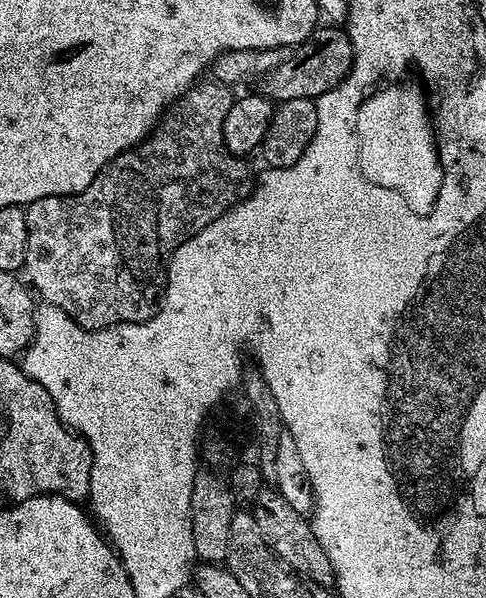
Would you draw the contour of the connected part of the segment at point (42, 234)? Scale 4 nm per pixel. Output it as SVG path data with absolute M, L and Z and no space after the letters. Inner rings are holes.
M209 81L198 82L196 85L190 87L189 92L186 93L186 95L181 96L181 98L178 99L177 102L174 103L173 106L165 112L164 116L168 117L169 119L169 127L165 127L165 131L154 130L148 139L142 139L136 147L128 151L124 151L123 154L114 157L114 159L110 161L110 163L108 163L108 165L106 165L106 167L103 168L100 173L97 174L95 181L91 185L87 185L87 189L85 191L80 191L77 195L52 195L51 197L43 197L39 201L30 203L25 207L25 216L27 217L27 257L25 258L25 266L23 271L24 274L29 274L30 280L28 279L28 282L31 284L32 290L36 292L38 296L41 294L40 298L44 300L44 302L55 305L59 309L66 311L72 317L72 319L78 323L79 326L86 327L88 331L98 331L104 327L120 326L120 324L124 322L123 317L125 313L123 311L123 306L126 305L127 301L139 301L141 299L147 299L149 302L154 302L153 304L156 304L158 300L162 298L163 288L167 278L167 264L169 262L170 255L172 255L176 247L178 247L178 245L181 244L184 239L190 239L195 233L199 233L207 225L211 225L211 221L218 219L218 217L220 217L224 211L229 210L229 208L232 207L234 203L246 198L246 196L250 194L251 183L249 187L249 167L247 164L245 164L248 162L246 162L242 156L233 155L227 149L227 145L223 141L223 124L213 123L213 131L209 131L209 123L201 123L201 119L209 119L209 99L213 99L213 95L209 95Z

